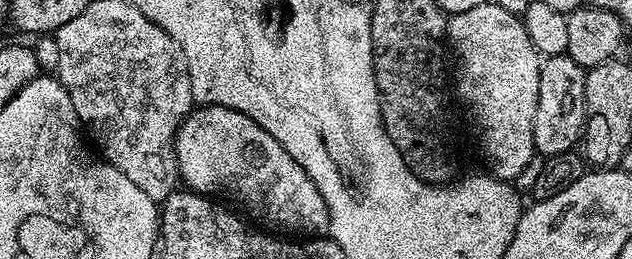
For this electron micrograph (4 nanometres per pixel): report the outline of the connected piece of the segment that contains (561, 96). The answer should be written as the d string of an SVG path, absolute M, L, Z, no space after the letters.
M549 55L540 62L537 117L533 117L533 141L540 156L564 155L582 140L587 122L586 80L585 68L567 55Z

